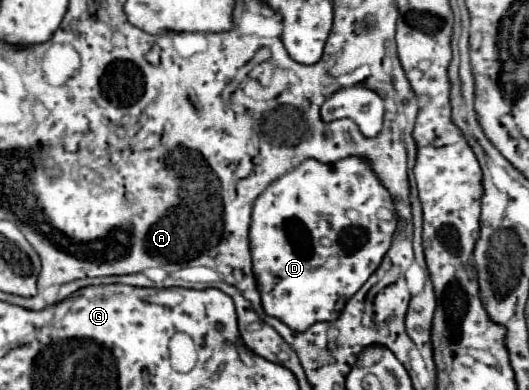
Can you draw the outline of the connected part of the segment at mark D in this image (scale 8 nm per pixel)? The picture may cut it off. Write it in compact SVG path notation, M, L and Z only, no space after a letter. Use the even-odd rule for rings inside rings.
M357 156L324 164L316 158L306 158L294 170L274 180L252 206L250 222L250 254L252 272L258 282L262 308L268 316L282 320L296 332L308 330L314 322L328 322L340 316L348 298L352 298L364 282L376 272L384 254L392 244L396 230L396 210L388 190L380 184L367 161ZM376 220L380 244L376 244ZM320 238L330 238L330 246L320 244ZM336 256L340 260L336 270L326 268L326 260ZM336 304L336 312L334 312Z

